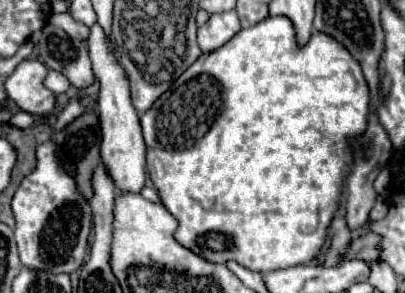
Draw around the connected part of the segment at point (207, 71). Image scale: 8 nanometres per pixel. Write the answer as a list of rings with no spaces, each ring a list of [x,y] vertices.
[[[268,17],[248,29],[242,29],[220,49],[202,53],[172,83],[172,87],[164,95],[160,95],[154,101],[154,105],[140,117],[144,141],[150,151],[150,159],[146,157],[150,179],[158,189],[162,205],[178,219],[178,229],[174,233],[174,239],[182,247],[190,249],[192,253],[196,253],[198,257],[210,263],[236,261],[242,267],[258,273],[310,263],[324,245],[326,231],[330,227],[334,211],[340,207],[344,179],[352,163],[348,137],[356,137],[366,129],[366,107],[368,107],[368,85],[360,71],[360,65],[350,57],[350,53],[338,41],[334,41],[324,33],[314,33],[306,47],[298,47],[296,33],[288,17]]]

